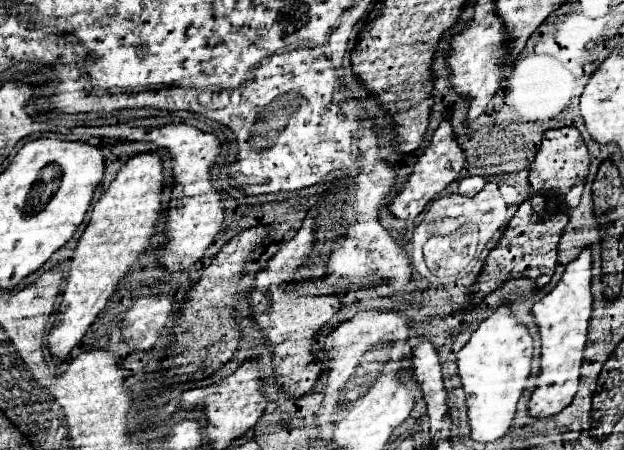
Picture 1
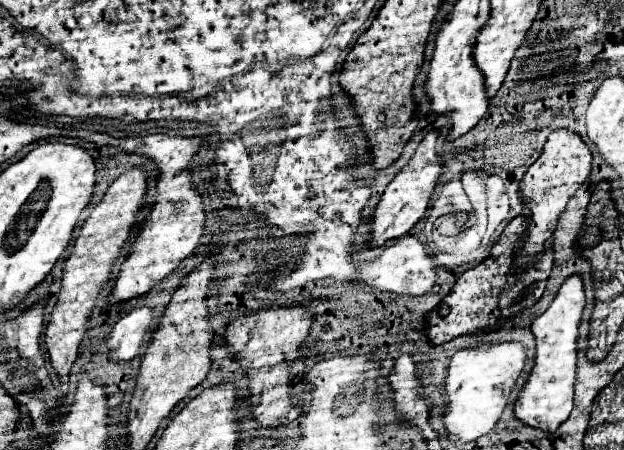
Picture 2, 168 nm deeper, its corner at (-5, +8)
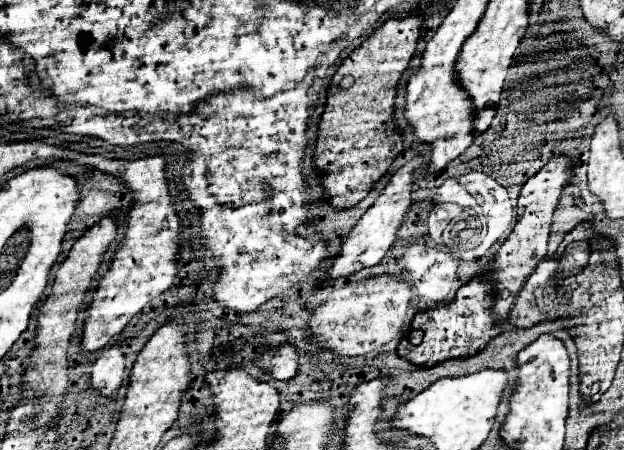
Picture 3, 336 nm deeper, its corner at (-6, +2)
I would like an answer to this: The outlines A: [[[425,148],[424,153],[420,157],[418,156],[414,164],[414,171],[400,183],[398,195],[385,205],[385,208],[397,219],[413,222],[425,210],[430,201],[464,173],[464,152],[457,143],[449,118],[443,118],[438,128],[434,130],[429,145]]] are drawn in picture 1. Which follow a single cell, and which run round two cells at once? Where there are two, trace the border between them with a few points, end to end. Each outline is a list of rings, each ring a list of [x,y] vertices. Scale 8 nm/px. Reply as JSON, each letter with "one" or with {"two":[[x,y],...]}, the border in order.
{"A":"one"}

